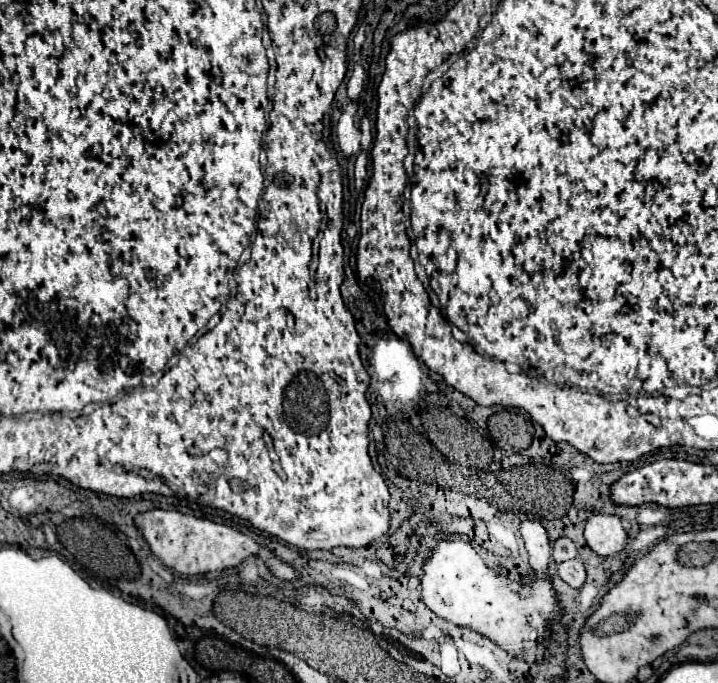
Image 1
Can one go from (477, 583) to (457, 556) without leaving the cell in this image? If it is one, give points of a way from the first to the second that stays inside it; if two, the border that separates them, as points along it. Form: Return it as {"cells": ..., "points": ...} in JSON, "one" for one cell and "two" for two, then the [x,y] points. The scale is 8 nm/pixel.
{"cells":"one","points":[[464,570]]}

